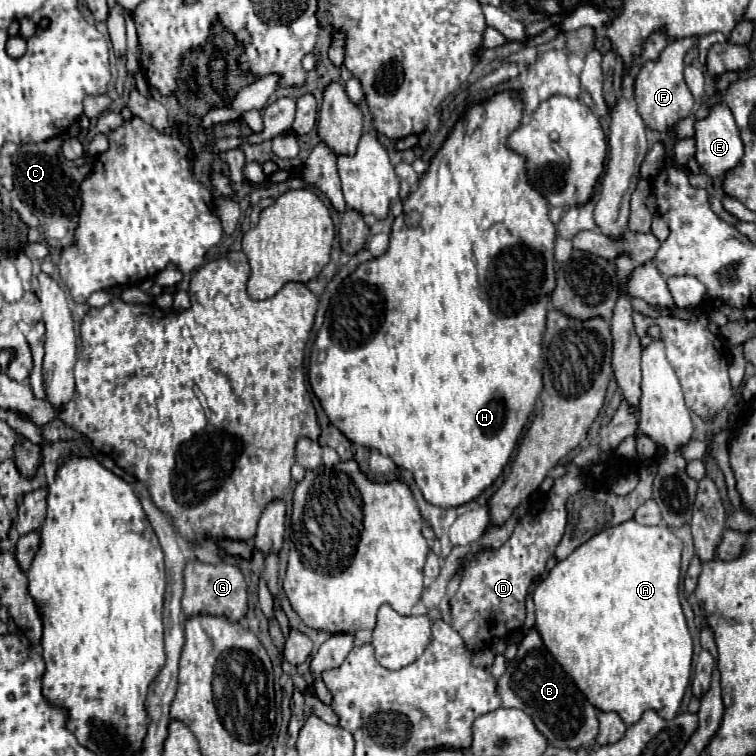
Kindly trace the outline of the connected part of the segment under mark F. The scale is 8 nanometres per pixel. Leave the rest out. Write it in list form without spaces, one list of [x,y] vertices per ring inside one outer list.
[[[686,37],[686,39],[674,39],[668,43],[668,47],[660,53],[658,61],[646,61],[636,77],[634,91],[636,91],[636,103],[638,103],[638,113],[646,127],[666,133],[668,127],[674,127],[680,119],[688,117],[694,109],[694,97],[690,89],[686,87],[684,81],[684,55],[688,53],[690,47],[698,43],[698,37]]]

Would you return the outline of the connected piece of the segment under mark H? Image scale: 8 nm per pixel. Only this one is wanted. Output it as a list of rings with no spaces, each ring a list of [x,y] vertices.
[[[518,91],[496,93],[488,101],[474,103],[466,109],[464,117],[458,119],[456,127],[450,131],[442,147],[430,159],[426,173],[420,177],[418,189],[410,193],[404,203],[404,209],[420,213],[420,223],[416,227],[408,227],[404,221],[404,215],[408,211],[404,211],[402,217],[394,219],[390,249],[382,257],[374,257],[368,263],[358,265],[358,269],[342,281],[340,289],[330,301],[324,325],[312,348],[313,354],[307,373],[308,382],[316,397],[320,399],[330,423],[336,425],[352,443],[376,449],[382,455],[392,457],[392,461],[398,467],[408,469],[414,475],[414,481],[422,491],[424,499],[438,507],[464,505],[494,483],[494,479],[502,473],[504,465],[508,463],[516,447],[516,441],[530,413],[534,411],[536,397],[542,391],[542,333],[546,329],[548,299],[556,285],[554,279],[556,225],[548,217],[550,205],[546,197],[542,197],[542,193],[538,193],[526,177],[526,159],[520,153],[512,151],[506,143],[508,135],[514,129],[518,129],[522,121],[522,111],[524,101]]]

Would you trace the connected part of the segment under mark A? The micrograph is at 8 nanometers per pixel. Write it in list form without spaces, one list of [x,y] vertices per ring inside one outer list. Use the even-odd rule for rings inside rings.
[[[630,519],[582,543],[534,591],[536,629],[552,657],[596,709],[618,713],[626,725],[636,723],[646,709],[674,719],[690,683],[693,640],[678,597],[680,553],[682,541],[666,523],[648,527]]]

